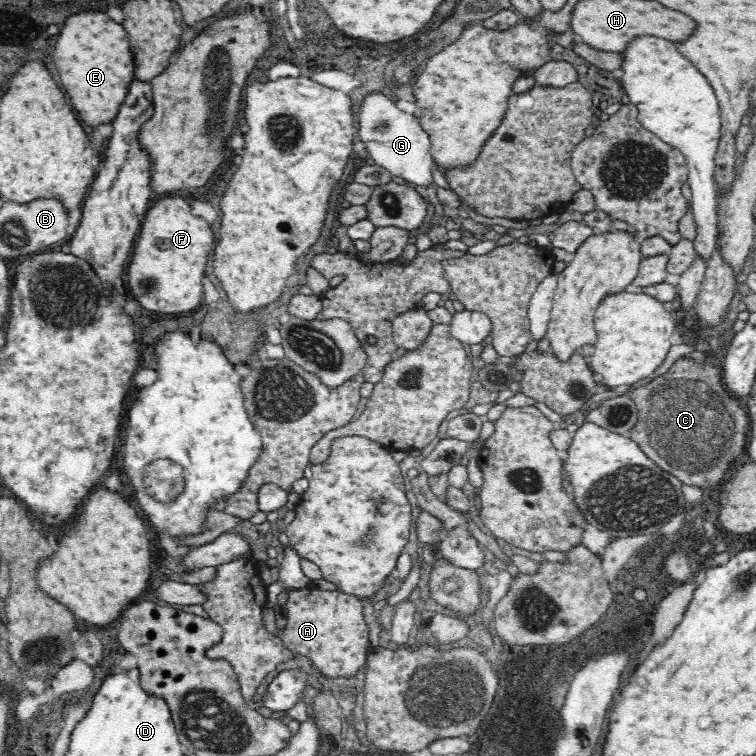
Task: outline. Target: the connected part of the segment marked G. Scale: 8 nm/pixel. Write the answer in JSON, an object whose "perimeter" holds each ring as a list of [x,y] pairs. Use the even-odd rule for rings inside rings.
{"perimeter":[[[372,92],[364,96],[358,108],[357,136],[364,142],[365,149],[374,159],[374,164],[386,169],[391,175],[400,176],[407,182],[417,184],[419,188],[427,188],[432,184],[432,171],[434,159],[432,156],[431,142],[427,132],[421,127],[419,120],[412,114],[406,114],[396,107],[392,100],[382,92]]]}

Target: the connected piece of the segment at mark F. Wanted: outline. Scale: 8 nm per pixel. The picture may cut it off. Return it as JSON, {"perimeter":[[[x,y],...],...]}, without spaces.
{"perimeter":[[[173,194],[154,196],[146,211],[146,218],[143,218],[126,266],[128,280],[124,282],[124,286],[128,294],[132,294],[134,300],[138,300],[138,304],[146,310],[156,312],[192,310],[203,298],[200,278],[205,274],[204,266],[209,262],[208,256],[213,252],[212,246],[214,246],[214,233],[210,229],[210,223],[199,216],[194,216],[184,198]]]}

